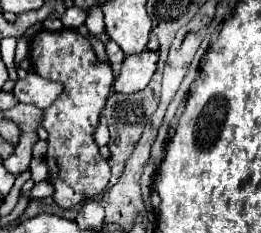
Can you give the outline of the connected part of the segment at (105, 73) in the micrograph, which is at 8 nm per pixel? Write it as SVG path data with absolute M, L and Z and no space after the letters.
M40 31L34 35L30 45L32 67L40 77L50 81L60 81L64 85L62 95L54 101L52 107L44 111L42 127L50 133L46 163L50 169L50 183L54 185L54 201L70 209L98 193L110 181L110 167L98 153L98 147L92 139L94 127L98 125L104 103L110 95L114 83L114 71L108 63L98 61L90 41L78 31Z

